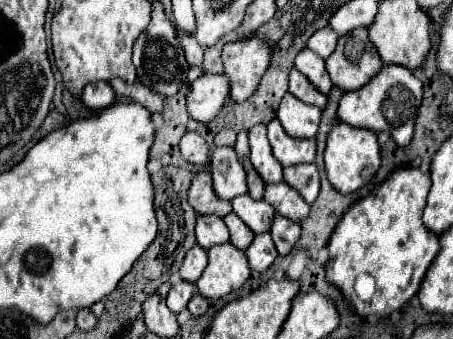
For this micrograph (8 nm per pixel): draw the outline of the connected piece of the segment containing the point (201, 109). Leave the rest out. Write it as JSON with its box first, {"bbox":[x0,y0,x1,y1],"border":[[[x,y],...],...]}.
{"bbox":[188,73,230,123],"border":[[[204,73],[196,79],[188,93],[188,113],[200,123],[214,121],[230,99],[230,81],[226,73]]]}

